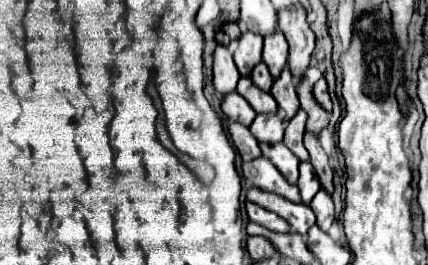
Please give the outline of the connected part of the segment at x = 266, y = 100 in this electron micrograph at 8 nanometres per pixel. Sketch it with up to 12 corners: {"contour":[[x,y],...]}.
{"contour":[[247,76],[236,90],[255,112],[277,112],[271,92],[257,88]]}

